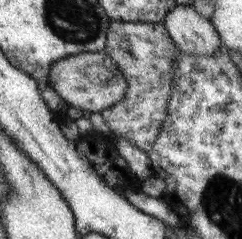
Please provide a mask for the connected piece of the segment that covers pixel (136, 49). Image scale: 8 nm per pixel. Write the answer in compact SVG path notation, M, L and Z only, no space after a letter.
M110 20L105 54L118 63L117 67L126 75L127 81L126 96L110 109L101 111L113 138L122 136L143 152L148 153L152 149L167 118L167 105L174 81L172 64L180 53L163 23Z

